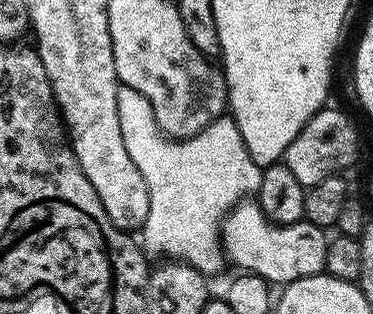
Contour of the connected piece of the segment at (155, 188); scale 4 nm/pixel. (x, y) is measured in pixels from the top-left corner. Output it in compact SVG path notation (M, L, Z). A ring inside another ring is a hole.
M122 85L117 89L117 117L121 121L121 137L125 137L125 149L133 165L137 165L141 177L145 177L145 185L149 189L149 217L141 228L146 250L156 251L163 255L159 257L166 257L171 261L188 263L208 277L214 276L214 271L225 267L221 246L223 219L236 203L258 192L263 176L263 171L255 164L253 157L249 157L249 149L245 149L245 141L234 119L220 117L193 137L173 139L164 135L157 125L149 101L145 101L145 97L137 93L137 89Z

